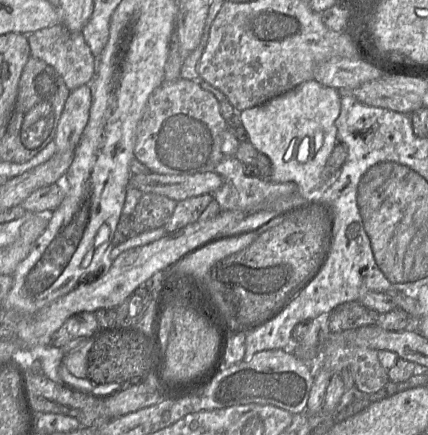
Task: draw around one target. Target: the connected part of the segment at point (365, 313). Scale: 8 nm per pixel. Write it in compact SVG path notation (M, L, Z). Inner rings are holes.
M359 301L346 302L330 312L329 329L334 334L375 325L379 315L378 312L365 307Z

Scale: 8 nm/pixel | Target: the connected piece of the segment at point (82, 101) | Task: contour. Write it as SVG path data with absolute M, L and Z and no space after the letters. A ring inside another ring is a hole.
M91 84L82 85L70 92L56 130L56 152L76 149L88 124L91 106Z

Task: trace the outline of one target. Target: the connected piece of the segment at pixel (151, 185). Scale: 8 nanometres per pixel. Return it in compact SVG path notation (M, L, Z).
M216 172L196 174L134 174L130 185L142 193L155 193L175 201L202 194L213 194L223 184L223 179Z

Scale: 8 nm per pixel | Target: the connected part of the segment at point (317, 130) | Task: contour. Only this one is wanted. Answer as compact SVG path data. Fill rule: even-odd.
M314 79L274 97L267 102L240 112L242 126L249 134L249 142L271 162L269 180L275 183L293 182L304 197L320 195L323 186L323 171L337 144L335 122L341 110L341 95L334 88L326 87ZM308 137L311 150L305 163L297 159L299 147Z

